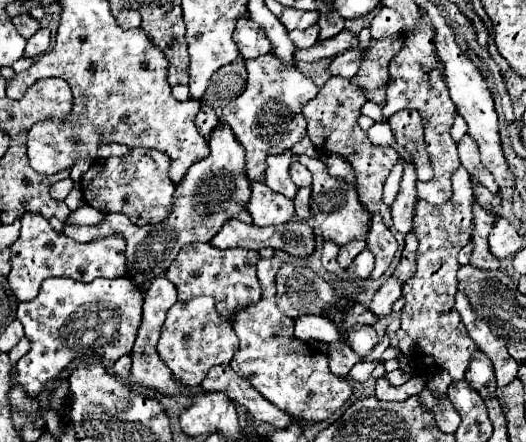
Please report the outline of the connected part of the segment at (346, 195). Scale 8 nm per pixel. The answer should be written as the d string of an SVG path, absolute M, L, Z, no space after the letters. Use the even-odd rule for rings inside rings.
M297 157L299 163L303 163L311 173L313 173L313 187L315 187L315 195L311 193L311 213L313 213L313 227L319 231L325 241L335 241L339 245L349 243L351 239L367 239L369 233L369 225L371 225L371 213L361 205L357 191L353 185L345 183L343 179L335 179L327 173L327 165L317 159L317 157Z

